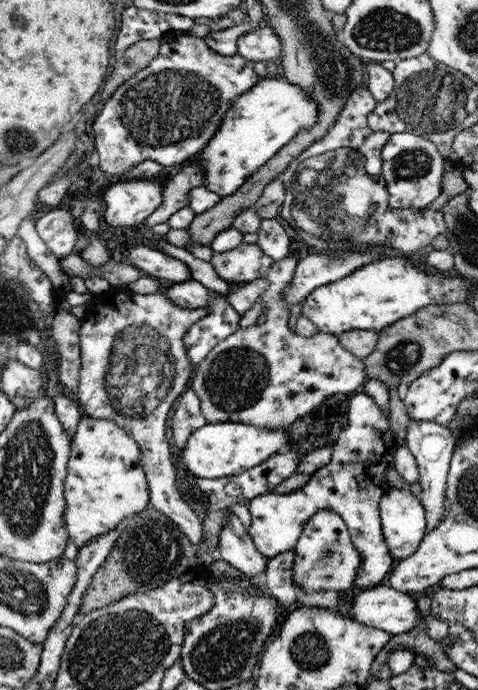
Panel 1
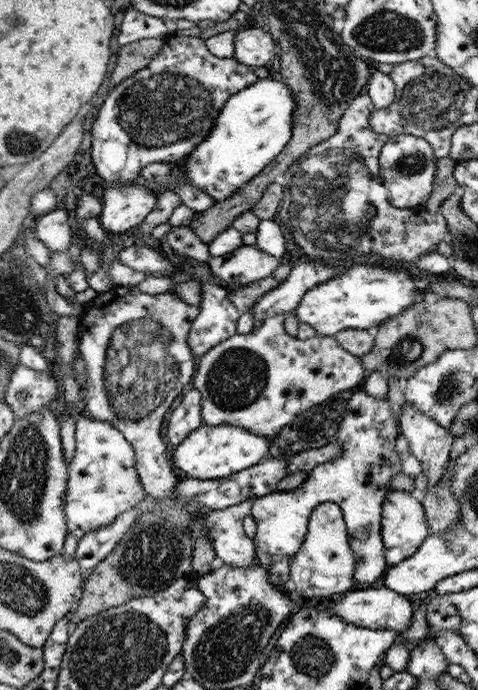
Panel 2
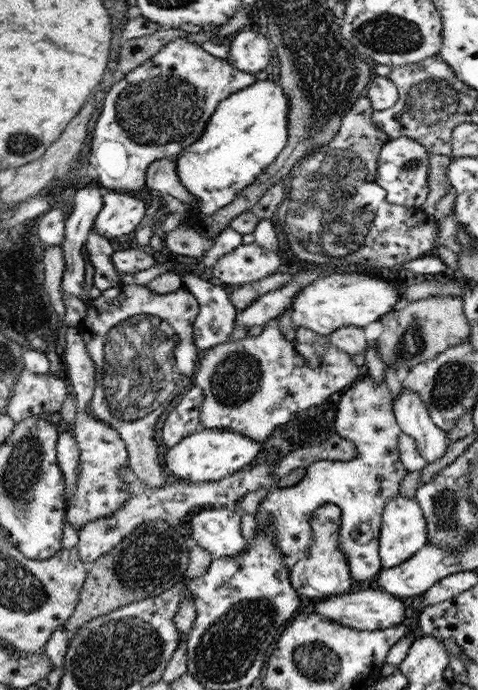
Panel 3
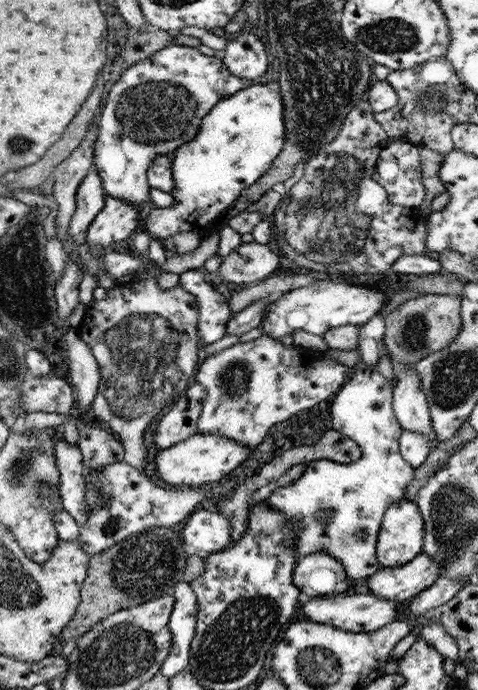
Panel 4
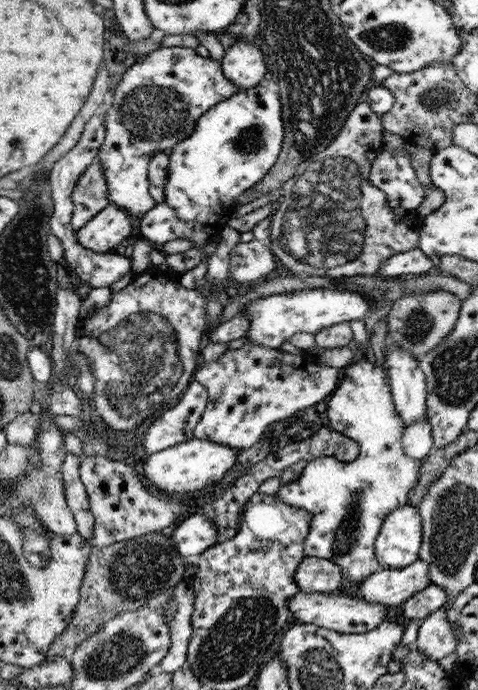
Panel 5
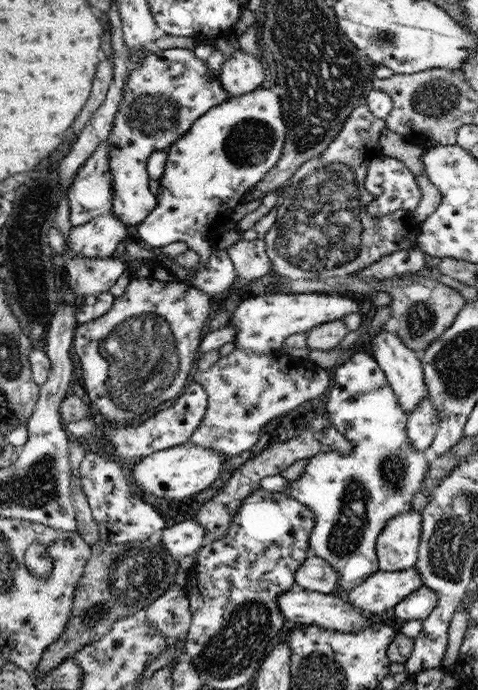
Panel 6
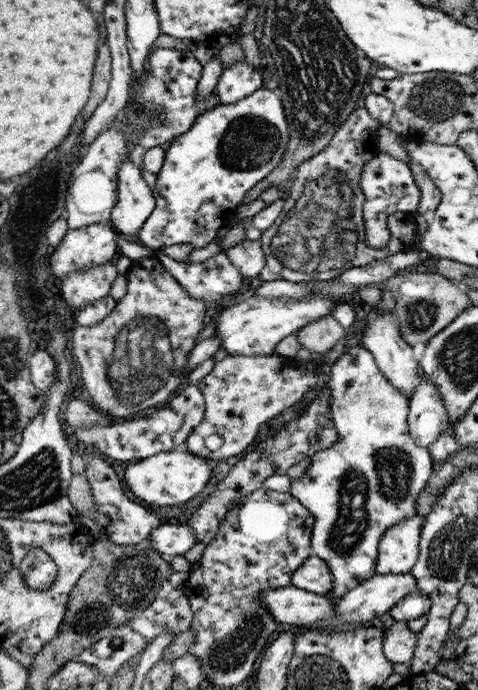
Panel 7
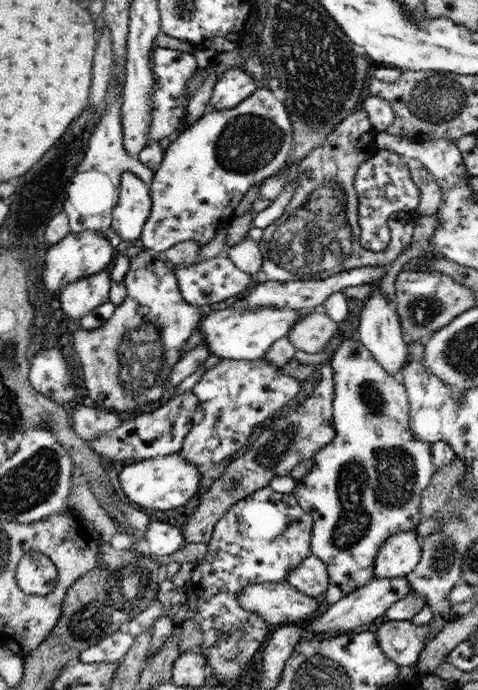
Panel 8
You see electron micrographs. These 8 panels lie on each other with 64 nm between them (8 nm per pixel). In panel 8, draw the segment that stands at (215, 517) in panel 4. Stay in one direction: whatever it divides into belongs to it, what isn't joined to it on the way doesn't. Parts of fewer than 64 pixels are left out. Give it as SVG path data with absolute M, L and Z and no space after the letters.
M153 515L143 538L148 542L151 554L158 557L172 554L186 544L184 529L164 524Z

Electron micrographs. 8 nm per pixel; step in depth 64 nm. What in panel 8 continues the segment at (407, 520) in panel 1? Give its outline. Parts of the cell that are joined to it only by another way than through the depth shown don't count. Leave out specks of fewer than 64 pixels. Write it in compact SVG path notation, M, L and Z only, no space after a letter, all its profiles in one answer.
M418 526L400 530L388 536L379 548L374 563L374 577L406 577L421 559L421 541L417 535Z

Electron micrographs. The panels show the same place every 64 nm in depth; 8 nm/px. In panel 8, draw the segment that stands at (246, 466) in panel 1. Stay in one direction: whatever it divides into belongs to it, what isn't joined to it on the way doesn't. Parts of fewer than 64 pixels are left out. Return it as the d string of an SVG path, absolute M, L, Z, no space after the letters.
M174 453L170 456L127 462L118 474L118 482L120 490L127 496L130 504L153 514L184 506L198 490L201 473L202 470L197 468L197 465L190 464L184 456Z

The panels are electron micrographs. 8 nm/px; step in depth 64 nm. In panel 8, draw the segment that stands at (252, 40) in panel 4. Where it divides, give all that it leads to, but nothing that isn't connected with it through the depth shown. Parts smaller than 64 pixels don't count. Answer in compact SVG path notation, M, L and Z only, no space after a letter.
M243 68L226 70L214 85L208 110L226 110L238 107L258 88L256 81Z

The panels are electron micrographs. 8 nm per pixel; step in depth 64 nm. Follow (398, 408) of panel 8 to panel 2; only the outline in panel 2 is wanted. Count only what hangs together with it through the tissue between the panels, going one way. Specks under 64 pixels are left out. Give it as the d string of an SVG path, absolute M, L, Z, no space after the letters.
M358 386L359 390L353 392L348 398L346 413L343 416L338 430L338 442L342 444L342 455L331 461L318 464L307 473L305 481L297 488L287 491L274 491L270 494L257 497L252 505L251 515L257 521L257 535L253 539L260 550L270 556L282 554L282 556L295 555L302 546L307 535L307 524L312 511L322 503L334 503L341 508L343 519L346 523L348 544L357 557L355 562L355 584L374 584L388 570L384 560L384 543L381 537L381 514L383 500L393 490L391 480L395 474L401 471L401 464L396 451L396 440L399 436L399 426L392 415L390 402L386 397L380 398L371 395L364 386Z

